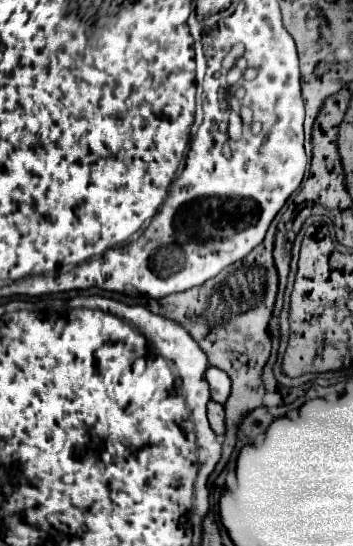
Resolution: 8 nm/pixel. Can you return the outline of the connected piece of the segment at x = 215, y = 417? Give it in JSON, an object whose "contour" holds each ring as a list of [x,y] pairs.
{"contour":[[[210,401],[208,403],[208,421],[210,421],[210,427],[216,431],[216,435],[226,435],[226,421],[224,421],[224,407],[216,401]]]}

